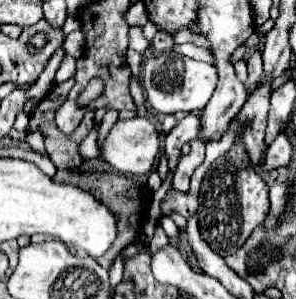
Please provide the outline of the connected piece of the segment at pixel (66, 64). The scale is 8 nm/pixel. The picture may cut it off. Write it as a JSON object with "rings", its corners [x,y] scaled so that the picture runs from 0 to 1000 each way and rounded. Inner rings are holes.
{"rings":[[[223,184],[223,191],[209,197],[196,237],[189,237],[189,278],[209,278],[209,271],[236,264],[250,244],[257,244],[257,197],[236,191],[236,184]]]}

